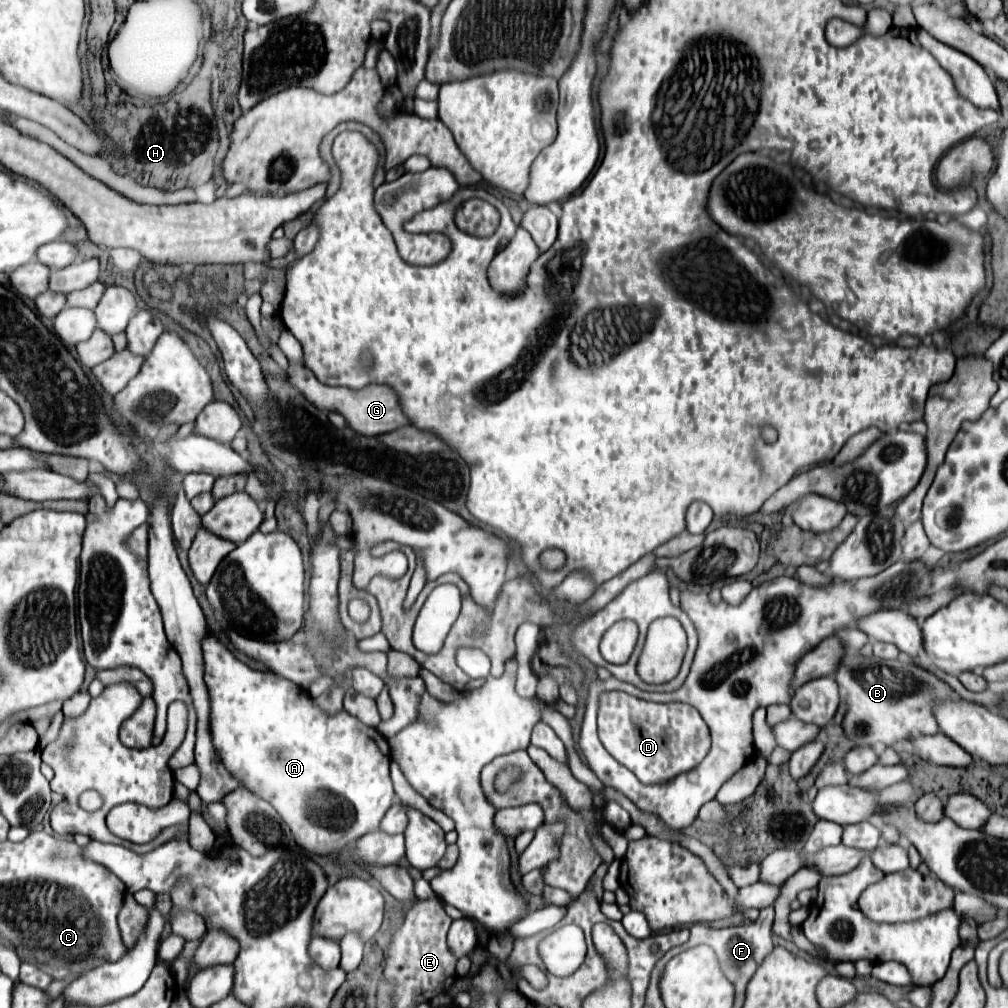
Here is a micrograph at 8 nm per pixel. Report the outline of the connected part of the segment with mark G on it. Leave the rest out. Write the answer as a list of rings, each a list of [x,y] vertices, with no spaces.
[[[289,362],[289,368],[287,368],[287,382],[291,382],[293,388],[297,388],[303,394],[303,398],[307,398],[319,410],[341,414],[347,420],[349,428],[363,436],[379,436],[379,434],[385,434],[385,432],[391,432],[391,430],[397,430],[397,428],[409,424],[409,420],[405,418],[405,414],[399,408],[397,394],[389,386],[371,384],[361,390],[353,390],[353,388],[345,388],[345,386],[325,386],[313,376],[313,372],[309,368],[293,366],[293,362]]]

